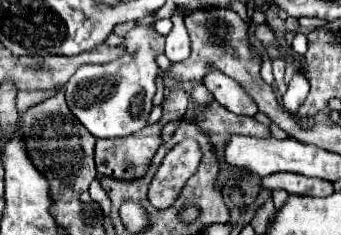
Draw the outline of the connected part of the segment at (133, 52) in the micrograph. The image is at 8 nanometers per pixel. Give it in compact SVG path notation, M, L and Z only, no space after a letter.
M137 26L125 36L122 45L126 51L123 58L105 64L85 64L65 86L69 110L95 138L121 138L139 132L147 126L153 108L157 78L155 56L163 52L165 38L151 26Z

